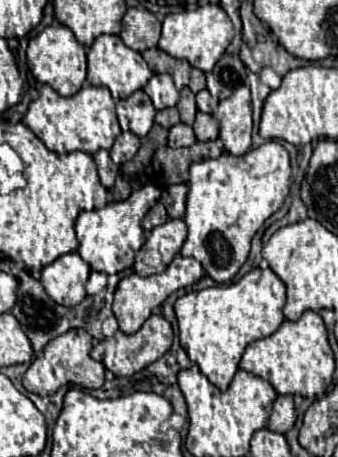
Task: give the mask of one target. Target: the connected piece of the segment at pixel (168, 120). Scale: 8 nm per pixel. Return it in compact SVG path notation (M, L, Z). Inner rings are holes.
M173 107L173 109L163 109L163 111L157 111L155 115L155 123L159 123L161 127L165 129L171 129L173 125L179 123L179 111Z

